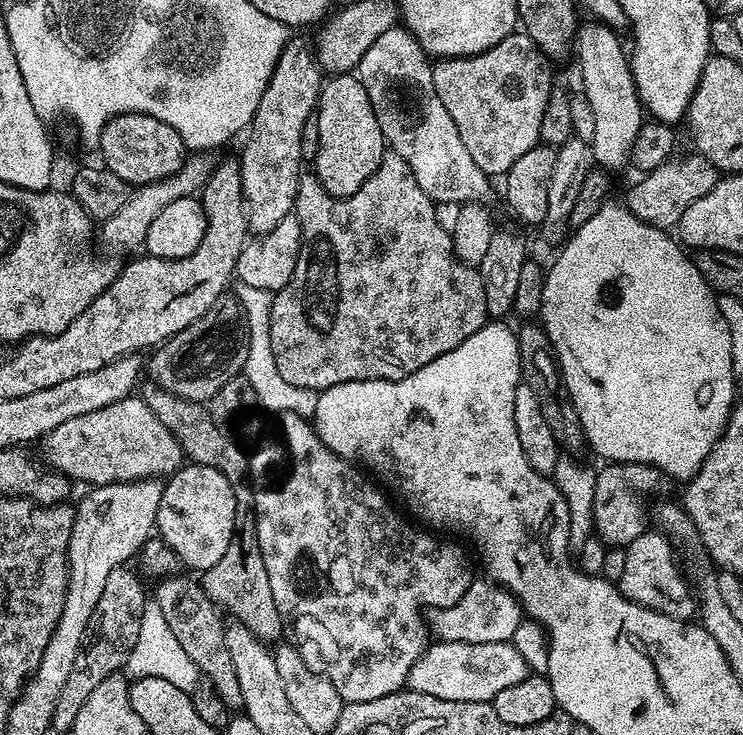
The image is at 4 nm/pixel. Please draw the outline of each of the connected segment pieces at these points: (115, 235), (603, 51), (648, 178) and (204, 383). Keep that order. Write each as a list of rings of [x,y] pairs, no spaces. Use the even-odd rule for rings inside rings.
[[[208,154],[185,155],[184,165],[173,176],[139,185],[129,195],[126,206],[119,208],[118,214],[114,214],[109,220],[99,225],[98,240],[101,240],[112,252],[128,252],[131,248],[139,249],[146,238],[146,230],[150,222],[154,222],[154,218],[158,218],[158,214],[166,206],[170,206],[170,202],[183,196],[196,196],[203,189],[214,167],[214,160],[206,155]]]
[[[599,22],[581,23],[576,30],[574,45],[574,60],[580,63],[580,80],[584,83],[582,94],[590,102],[594,110],[594,138],[590,141],[590,156],[601,169],[613,170],[627,165],[634,146],[634,138],[638,138],[640,125],[645,123],[646,109],[640,102],[640,95],[636,93],[636,83],[632,77],[632,66],[629,53],[620,45],[617,29],[609,28],[607,24]]]
[[[691,155],[684,156],[681,160],[668,159],[665,164],[640,178],[640,181],[629,190],[628,197],[623,197],[622,203],[624,207],[632,211],[634,218],[655,228],[675,229],[682,214],[686,214],[686,209],[694,202],[698,202],[702,194],[710,194],[710,190],[714,190],[718,179],[718,169],[704,156]]]
[[[226,290],[190,326],[164,341],[146,360],[146,376],[162,392],[178,394],[197,402],[210,402],[226,382],[237,379],[244,371],[248,342],[247,320],[235,291]]]

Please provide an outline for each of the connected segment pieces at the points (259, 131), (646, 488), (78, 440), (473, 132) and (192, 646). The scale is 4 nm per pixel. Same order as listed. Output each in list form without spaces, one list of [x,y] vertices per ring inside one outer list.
[[[296,38],[289,39],[276,60],[276,68],[272,71],[270,82],[258,102],[258,110],[254,110],[254,118],[248,124],[243,137],[244,149],[238,153],[240,162],[240,181],[244,195],[244,213],[248,219],[248,231],[252,234],[263,234],[274,230],[282,218],[293,215],[298,194],[298,182],[302,175],[300,159],[306,156],[302,142],[302,126],[315,113],[320,99],[322,87],[322,69],[316,62],[313,49],[308,48]]]
[[[608,462],[604,469],[596,472],[594,482],[594,508],[592,510],[592,527],[595,535],[608,548],[627,548],[634,538],[646,530],[650,512],[644,509],[644,499],[664,492],[670,485],[669,477],[649,464],[617,464]]]
[[[129,398],[114,402],[114,406],[102,406],[102,410],[93,410],[91,414],[78,414],[78,418],[70,418],[60,426],[42,437],[44,444],[43,463],[49,468],[55,468],[73,482],[95,486],[97,484],[115,484],[117,480],[143,480],[145,478],[167,478],[185,463],[184,451],[180,443],[154,418],[150,406],[144,404],[143,399]]]
[[[523,30],[511,32],[502,42],[490,46],[490,50],[479,52],[473,56],[450,56],[440,58],[432,64],[434,89],[438,98],[442,98],[442,106],[450,113],[450,119],[470,158],[490,178],[503,177],[505,172],[526,154],[526,150],[537,147],[541,143],[540,131],[542,130],[542,113],[546,110],[546,102],[550,98],[554,87],[550,61],[547,56],[534,46],[528,33]]]
[[[188,574],[165,576],[159,581],[155,585],[154,602],[158,610],[162,610],[166,623],[170,625],[174,638],[178,638],[182,650],[186,650],[190,662],[198,666],[207,687],[212,688],[218,694],[218,698],[222,698],[222,702],[226,702],[229,710],[239,709],[242,690],[238,686],[238,674],[230,658],[230,649],[226,647],[225,617],[221,609],[216,607],[216,603],[204,593],[203,585],[197,581],[195,584],[190,577],[184,575]]]

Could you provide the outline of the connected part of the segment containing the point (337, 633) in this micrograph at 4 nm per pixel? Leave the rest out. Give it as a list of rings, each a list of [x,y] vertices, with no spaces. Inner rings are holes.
[[[286,412],[277,420],[280,421],[276,424],[276,433],[269,440],[264,440],[257,446],[256,453],[251,453],[248,462],[250,487],[253,491],[252,503],[256,506],[258,550],[261,551],[262,562],[266,566],[270,591],[274,594],[274,606],[278,606],[278,614],[284,620],[287,635],[289,637],[292,635],[291,643],[302,654],[302,662],[306,662],[306,666],[310,666],[310,670],[314,670],[320,676],[328,679],[334,686],[334,690],[338,690],[338,694],[345,704],[374,702],[374,698],[382,698],[391,692],[399,692],[405,687],[410,666],[414,666],[414,662],[418,662],[418,658],[430,643],[430,628],[426,623],[426,610],[454,606],[454,602],[458,602],[458,598],[462,598],[462,594],[466,594],[470,583],[468,564],[464,561],[458,545],[447,544],[446,541],[431,536],[431,534],[436,535],[431,531],[428,531],[429,533],[419,532],[415,528],[415,526],[417,527],[415,523],[407,524],[392,509],[391,502],[393,503],[393,501],[355,463],[344,460],[338,454],[331,452],[316,433],[315,427],[307,419]]]

